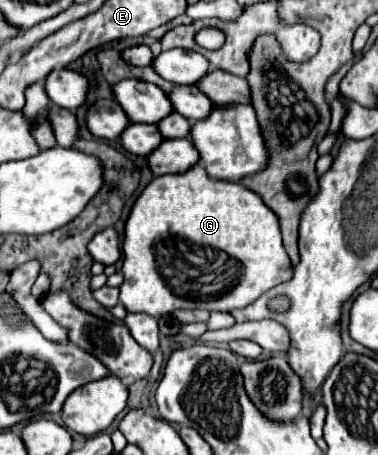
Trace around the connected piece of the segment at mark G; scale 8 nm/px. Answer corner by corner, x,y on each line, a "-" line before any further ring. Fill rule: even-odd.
194,165
190,169
186,169
184,173
174,173
174,175
160,175
160,177
154,177
146,187
144,191
138,195
136,203
132,205
132,211
124,223
124,239
122,239
122,255
124,255
124,261
122,261
122,275
124,275
124,281
122,285
118,287
120,289
120,303
126,307
126,311
130,313
148,313
156,319
164,317
164,315
170,315
172,311
176,309
208,309
208,311
232,311
232,309
240,309
240,307
246,307
250,303
254,303
262,293
266,293
268,289
292,279
292,267
290,267
290,259
282,247
282,237
280,237
280,229
278,229
278,217
264,205
264,201
260,199
260,195
256,195
254,191
246,189
244,185
238,185
238,183
232,183
232,181
220,181
220,179
210,179
204,171
202,165
-
218,255
220,255
220,263
224,261
226,267
220,267
220,273
218,273
-
200,277
214,277
218,279
218,287
210,287
210,279
200,279

